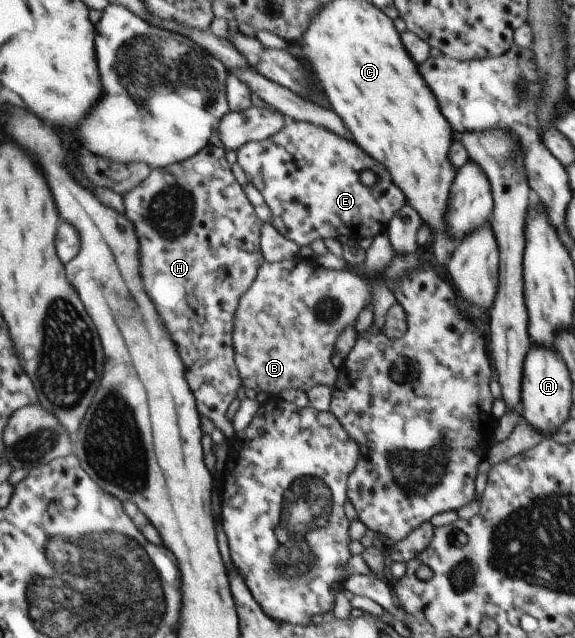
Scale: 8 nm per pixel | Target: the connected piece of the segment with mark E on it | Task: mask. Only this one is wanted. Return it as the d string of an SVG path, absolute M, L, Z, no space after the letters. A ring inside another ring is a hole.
M287 118L284 127L277 131L277 134L271 135L269 138L260 141L251 141L245 143L241 148L237 150L238 163L241 168L246 172L247 178L255 185L255 189L259 190L271 211L270 222L273 228L276 228L285 238L295 242L297 246L307 246L315 240L325 240L325 238L338 239L339 236L349 236L351 241L356 241L361 238L367 238L367 236L383 235L388 229L388 224L391 219L395 216L398 210L401 210L405 206L405 196L403 192L391 182L387 170L383 168L376 160L373 160L355 141L348 139L348 137L342 137L341 135L335 134L332 130L327 127L317 126L303 121L296 121L292 118ZM363 170L373 170L376 176L376 182L373 186L365 186L359 181L359 174Z

